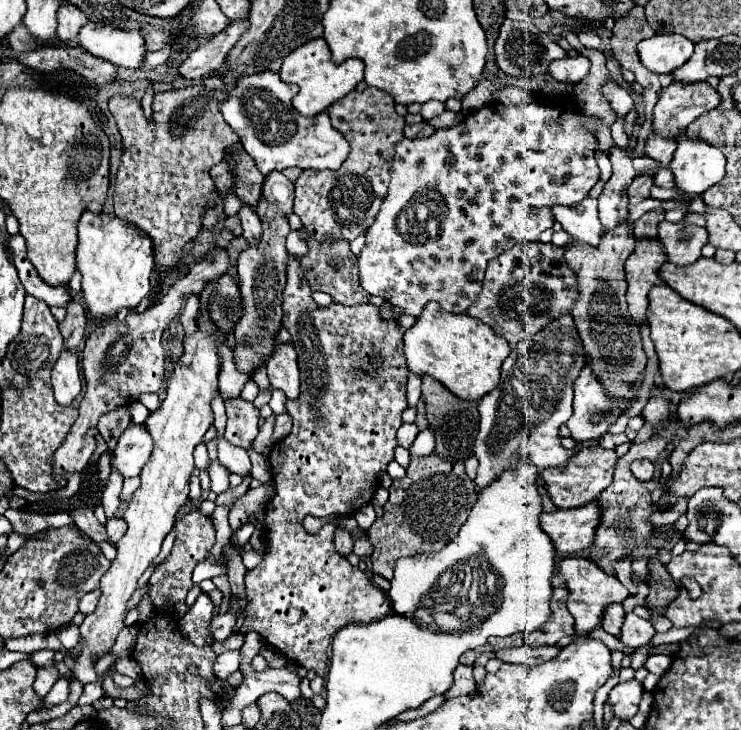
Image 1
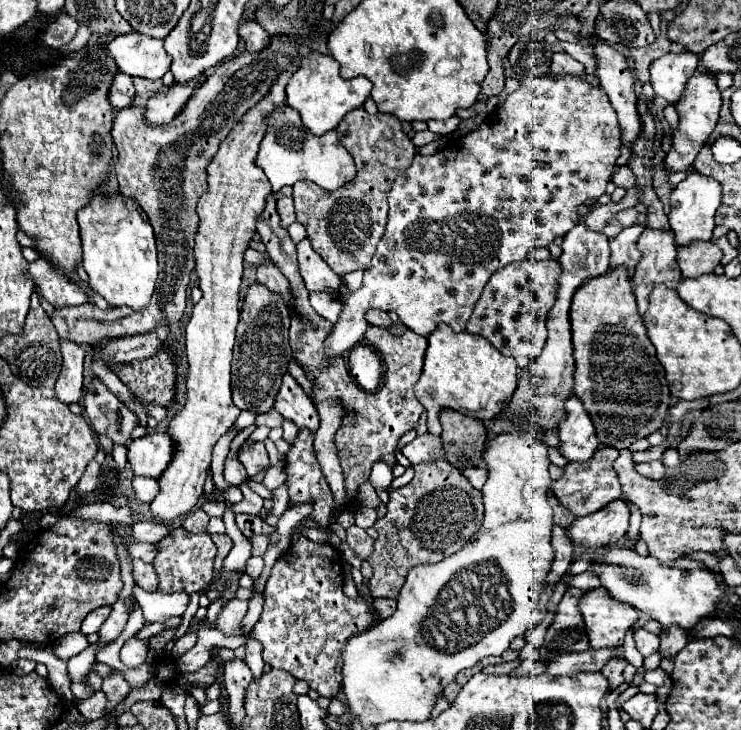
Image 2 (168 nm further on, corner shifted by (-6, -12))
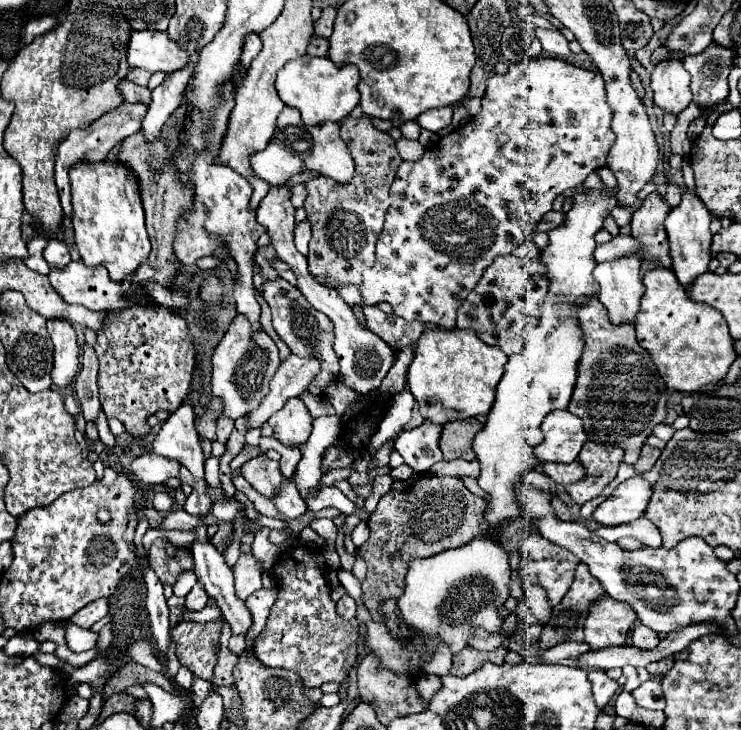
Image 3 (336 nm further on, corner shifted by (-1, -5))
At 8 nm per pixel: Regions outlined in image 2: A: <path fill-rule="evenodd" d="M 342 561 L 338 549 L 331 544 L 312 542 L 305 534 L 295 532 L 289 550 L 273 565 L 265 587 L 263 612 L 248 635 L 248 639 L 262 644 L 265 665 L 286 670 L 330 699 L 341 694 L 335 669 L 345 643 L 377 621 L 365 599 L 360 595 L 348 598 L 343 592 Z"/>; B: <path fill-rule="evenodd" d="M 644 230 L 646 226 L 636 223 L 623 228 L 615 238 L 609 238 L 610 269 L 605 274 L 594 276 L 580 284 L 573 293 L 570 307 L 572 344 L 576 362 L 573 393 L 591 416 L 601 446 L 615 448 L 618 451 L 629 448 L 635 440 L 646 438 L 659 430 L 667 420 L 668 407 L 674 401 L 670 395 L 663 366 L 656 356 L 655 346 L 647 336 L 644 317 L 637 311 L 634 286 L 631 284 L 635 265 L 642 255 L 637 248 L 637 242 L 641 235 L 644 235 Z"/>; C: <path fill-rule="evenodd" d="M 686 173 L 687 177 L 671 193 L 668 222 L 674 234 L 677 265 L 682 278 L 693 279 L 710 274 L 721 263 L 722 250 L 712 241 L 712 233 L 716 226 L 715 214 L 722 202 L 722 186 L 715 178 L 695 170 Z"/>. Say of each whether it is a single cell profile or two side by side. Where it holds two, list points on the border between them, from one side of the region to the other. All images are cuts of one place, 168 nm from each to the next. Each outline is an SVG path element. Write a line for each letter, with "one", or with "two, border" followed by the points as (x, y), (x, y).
A: one
B: two, border (610, 269), (621, 264), (627, 270), (630, 277)
C: two, border (711, 240), (696, 239), (684, 245), (676, 245)

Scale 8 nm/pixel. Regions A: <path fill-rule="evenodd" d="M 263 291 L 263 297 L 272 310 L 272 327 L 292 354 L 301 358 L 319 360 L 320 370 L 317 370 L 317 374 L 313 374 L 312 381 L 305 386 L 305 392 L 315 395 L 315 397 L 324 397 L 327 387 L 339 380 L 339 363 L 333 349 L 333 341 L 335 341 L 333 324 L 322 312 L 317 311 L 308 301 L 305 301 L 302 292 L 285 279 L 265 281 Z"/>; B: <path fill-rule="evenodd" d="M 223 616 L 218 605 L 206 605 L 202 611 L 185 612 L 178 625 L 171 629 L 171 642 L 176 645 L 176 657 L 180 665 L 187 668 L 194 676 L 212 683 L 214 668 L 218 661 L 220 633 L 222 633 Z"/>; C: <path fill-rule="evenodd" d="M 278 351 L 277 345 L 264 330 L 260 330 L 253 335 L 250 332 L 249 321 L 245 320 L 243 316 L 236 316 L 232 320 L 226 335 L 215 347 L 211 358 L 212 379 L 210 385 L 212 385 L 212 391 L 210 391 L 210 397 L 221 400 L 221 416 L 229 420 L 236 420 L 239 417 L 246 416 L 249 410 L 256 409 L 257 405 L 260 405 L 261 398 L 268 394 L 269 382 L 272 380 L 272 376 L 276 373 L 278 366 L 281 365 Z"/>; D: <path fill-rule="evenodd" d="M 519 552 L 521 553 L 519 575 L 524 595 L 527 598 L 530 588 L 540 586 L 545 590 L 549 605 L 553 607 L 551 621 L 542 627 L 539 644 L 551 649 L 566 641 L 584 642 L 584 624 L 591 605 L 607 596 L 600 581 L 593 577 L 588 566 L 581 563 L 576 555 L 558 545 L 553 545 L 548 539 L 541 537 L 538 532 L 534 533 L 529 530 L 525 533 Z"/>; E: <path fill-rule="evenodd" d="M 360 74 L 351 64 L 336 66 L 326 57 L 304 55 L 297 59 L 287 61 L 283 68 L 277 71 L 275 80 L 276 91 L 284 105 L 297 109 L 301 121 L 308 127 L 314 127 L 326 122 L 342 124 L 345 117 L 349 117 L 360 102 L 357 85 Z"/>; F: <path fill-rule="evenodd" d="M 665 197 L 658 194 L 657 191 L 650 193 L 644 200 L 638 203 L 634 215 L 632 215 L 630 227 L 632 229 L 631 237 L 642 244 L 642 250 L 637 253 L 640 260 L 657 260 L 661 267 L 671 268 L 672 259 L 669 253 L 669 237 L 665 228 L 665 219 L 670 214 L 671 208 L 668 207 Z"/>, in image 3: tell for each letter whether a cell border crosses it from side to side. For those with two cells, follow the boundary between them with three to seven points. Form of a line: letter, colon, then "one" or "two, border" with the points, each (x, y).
A: one
B: two, border (221, 616), (218, 615), (206, 621), (181, 620)
C: one
D: two, border (580, 563), (574, 569), (570, 587), (559, 603), (553, 608)
E: one
F: one

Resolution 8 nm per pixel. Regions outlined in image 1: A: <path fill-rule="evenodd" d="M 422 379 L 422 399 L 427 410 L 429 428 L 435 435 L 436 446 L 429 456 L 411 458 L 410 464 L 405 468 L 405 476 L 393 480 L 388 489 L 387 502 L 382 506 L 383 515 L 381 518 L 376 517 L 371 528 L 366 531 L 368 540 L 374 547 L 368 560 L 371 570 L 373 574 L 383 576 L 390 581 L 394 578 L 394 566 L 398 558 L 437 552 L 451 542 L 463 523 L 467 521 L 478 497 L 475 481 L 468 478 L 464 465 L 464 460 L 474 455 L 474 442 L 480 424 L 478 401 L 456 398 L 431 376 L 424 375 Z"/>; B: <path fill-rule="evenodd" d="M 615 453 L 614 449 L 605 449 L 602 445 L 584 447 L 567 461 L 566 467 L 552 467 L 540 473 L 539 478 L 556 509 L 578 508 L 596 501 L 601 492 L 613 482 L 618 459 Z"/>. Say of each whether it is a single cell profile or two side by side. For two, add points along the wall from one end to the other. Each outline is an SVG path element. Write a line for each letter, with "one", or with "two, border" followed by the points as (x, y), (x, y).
A: two, border (433, 451), (445, 459), (463, 461)
B: one

